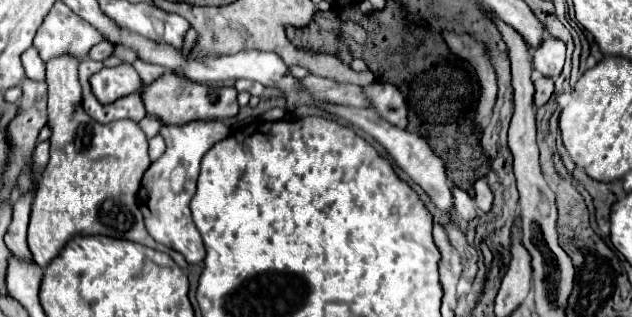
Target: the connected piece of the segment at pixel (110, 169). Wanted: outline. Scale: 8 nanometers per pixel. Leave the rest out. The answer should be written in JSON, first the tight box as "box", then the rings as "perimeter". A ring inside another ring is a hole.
{"box":[27,54,187,270],"perimeter":[[[63,54],[57,58],[51,58],[47,62],[47,86],[49,86],[49,126],[53,130],[51,136],[51,160],[45,166],[41,180],[39,180],[39,190],[31,206],[31,226],[27,234],[29,248],[33,252],[33,260],[45,268],[59,252],[61,248],[79,234],[103,234],[103,236],[113,236],[113,238],[123,238],[131,240],[155,250],[161,250],[165,254],[171,252],[171,258],[187,270],[187,260],[153,240],[145,228],[143,214],[137,206],[137,192],[141,188],[141,178],[145,174],[145,168],[149,168],[151,160],[147,156],[149,140],[139,128],[137,122],[133,120],[119,120],[119,122],[109,122],[109,124],[99,124],[91,116],[85,114],[85,110],[79,106],[79,64],[81,60],[71,54]]]}

